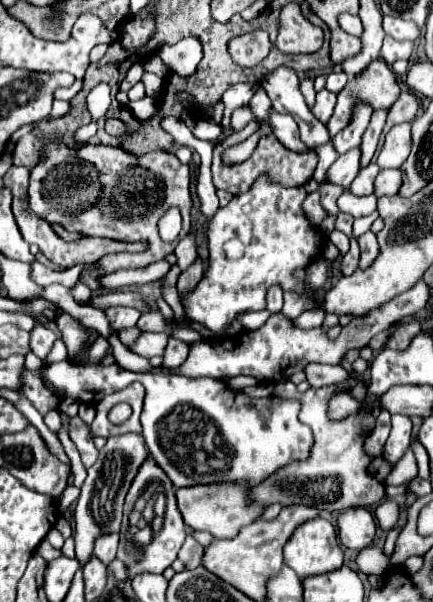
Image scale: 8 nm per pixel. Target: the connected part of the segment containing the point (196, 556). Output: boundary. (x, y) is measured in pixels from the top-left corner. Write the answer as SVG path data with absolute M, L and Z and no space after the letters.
M186 537L180 553L178 553L178 559L186 565L186 569L194 569L200 565L200 557L202 557L202 545L196 543L192 537Z

